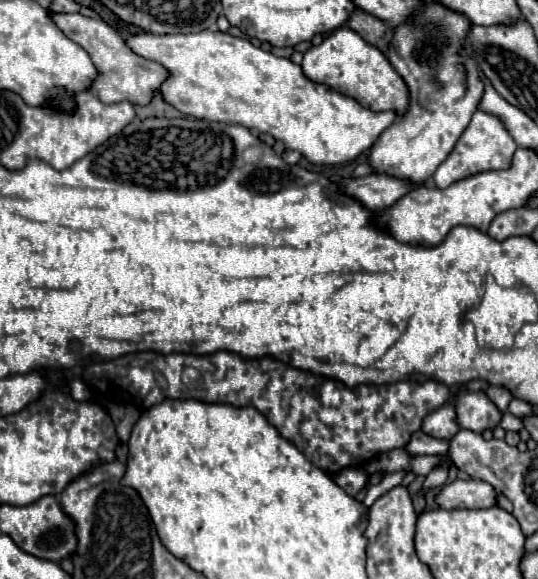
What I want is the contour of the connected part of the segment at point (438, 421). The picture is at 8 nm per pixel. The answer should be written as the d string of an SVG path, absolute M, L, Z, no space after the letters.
M445 404L443 408L431 412L431 416L427 416L427 420L423 420L423 432L433 438L439 438L439 440L451 440L451 436L455 436L459 432L455 406Z

